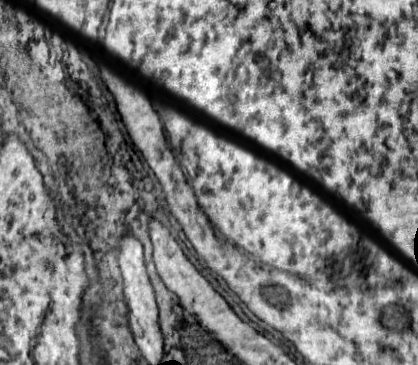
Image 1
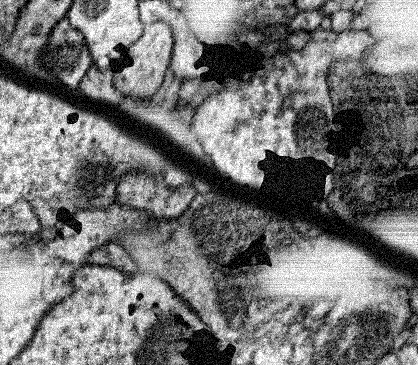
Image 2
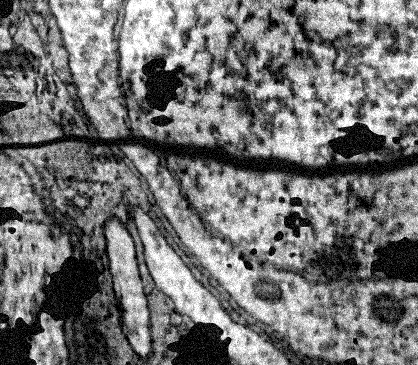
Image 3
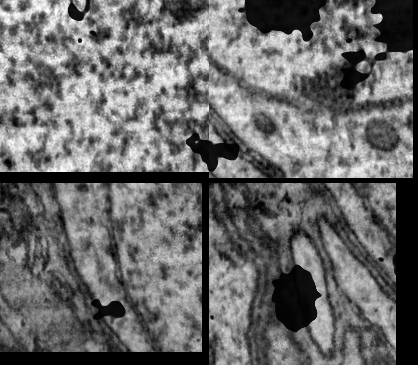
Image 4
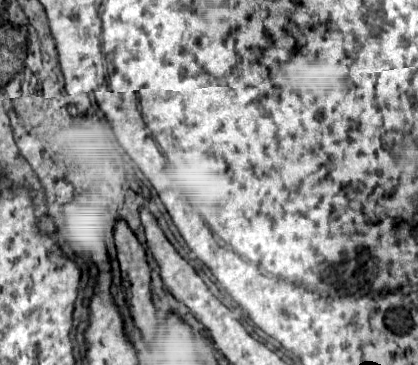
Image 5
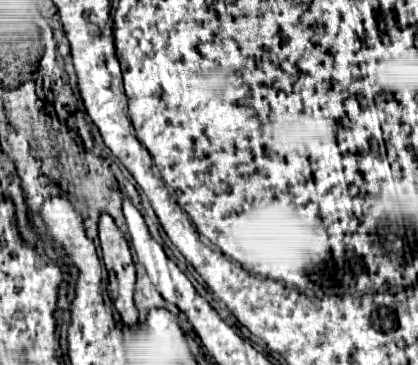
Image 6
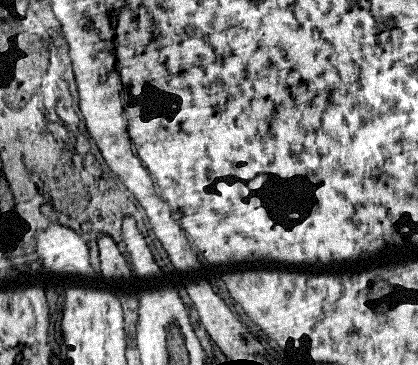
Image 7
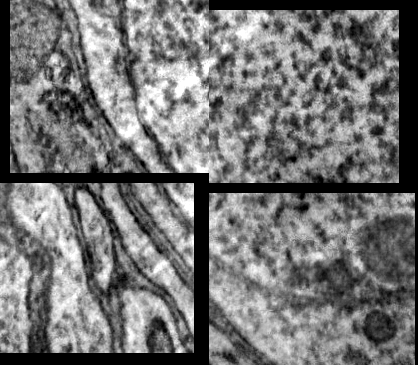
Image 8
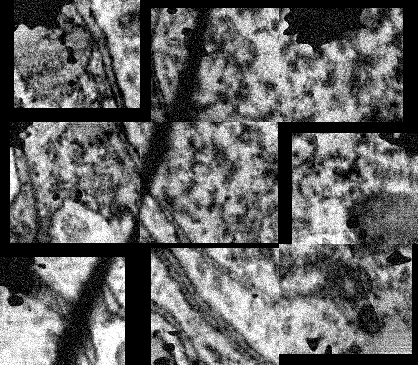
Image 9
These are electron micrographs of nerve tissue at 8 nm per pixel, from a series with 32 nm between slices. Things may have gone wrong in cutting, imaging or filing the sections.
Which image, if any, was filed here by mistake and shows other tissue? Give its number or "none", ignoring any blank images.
2

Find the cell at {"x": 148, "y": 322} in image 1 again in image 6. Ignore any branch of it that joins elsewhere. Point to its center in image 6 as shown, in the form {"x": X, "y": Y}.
{"x": 122, "y": 269}

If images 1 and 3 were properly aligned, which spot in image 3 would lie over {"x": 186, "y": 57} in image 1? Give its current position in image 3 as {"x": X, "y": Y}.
{"x": 201, "y": 57}

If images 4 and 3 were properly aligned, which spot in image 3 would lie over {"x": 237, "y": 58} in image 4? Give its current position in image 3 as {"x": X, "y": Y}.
{"x": 242, "y": 228}

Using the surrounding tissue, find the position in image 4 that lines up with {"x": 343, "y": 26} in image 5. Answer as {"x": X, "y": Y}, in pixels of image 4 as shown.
{"x": 147, "y": 14}

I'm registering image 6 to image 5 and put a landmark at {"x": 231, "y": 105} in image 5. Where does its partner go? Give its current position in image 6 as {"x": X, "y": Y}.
{"x": 218, "y": 106}

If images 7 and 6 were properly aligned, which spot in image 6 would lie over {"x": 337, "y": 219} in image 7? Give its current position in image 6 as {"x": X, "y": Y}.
{"x": 334, "y": 192}

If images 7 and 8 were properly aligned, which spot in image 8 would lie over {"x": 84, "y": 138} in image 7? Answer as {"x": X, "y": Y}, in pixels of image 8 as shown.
{"x": 91, "y": 108}

